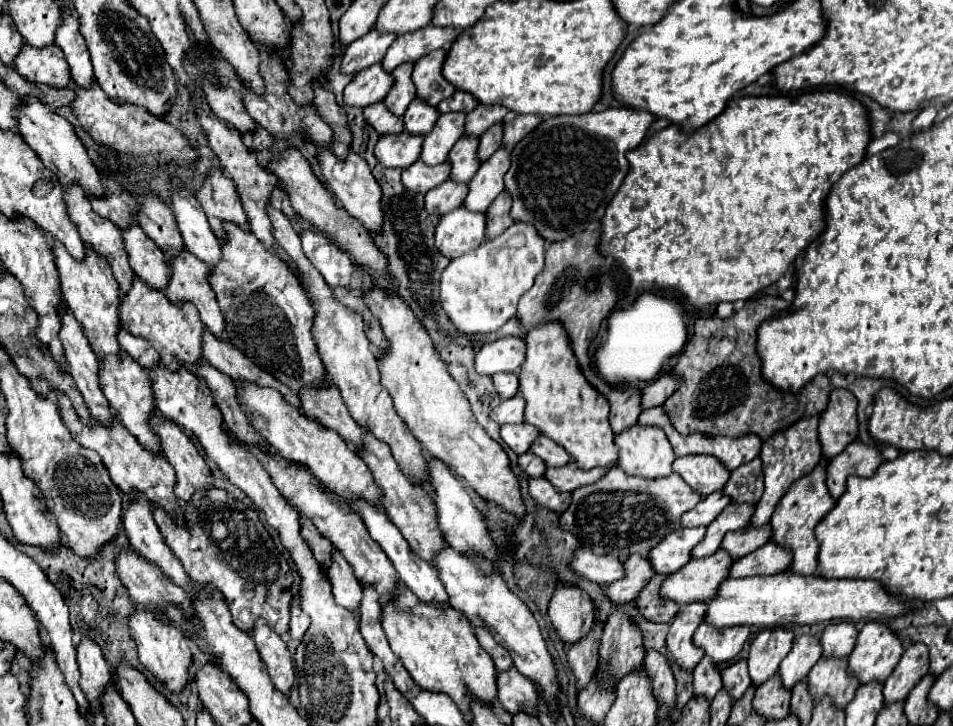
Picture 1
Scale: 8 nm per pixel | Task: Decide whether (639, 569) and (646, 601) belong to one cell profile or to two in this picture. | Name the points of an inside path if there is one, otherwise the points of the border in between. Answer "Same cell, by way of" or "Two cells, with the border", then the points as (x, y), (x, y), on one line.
Two cells, with the border (634, 603), (637, 594), (640, 594), (640, 591), (648, 584), (648, 581), (650, 581), (650, 579), (655, 574)

